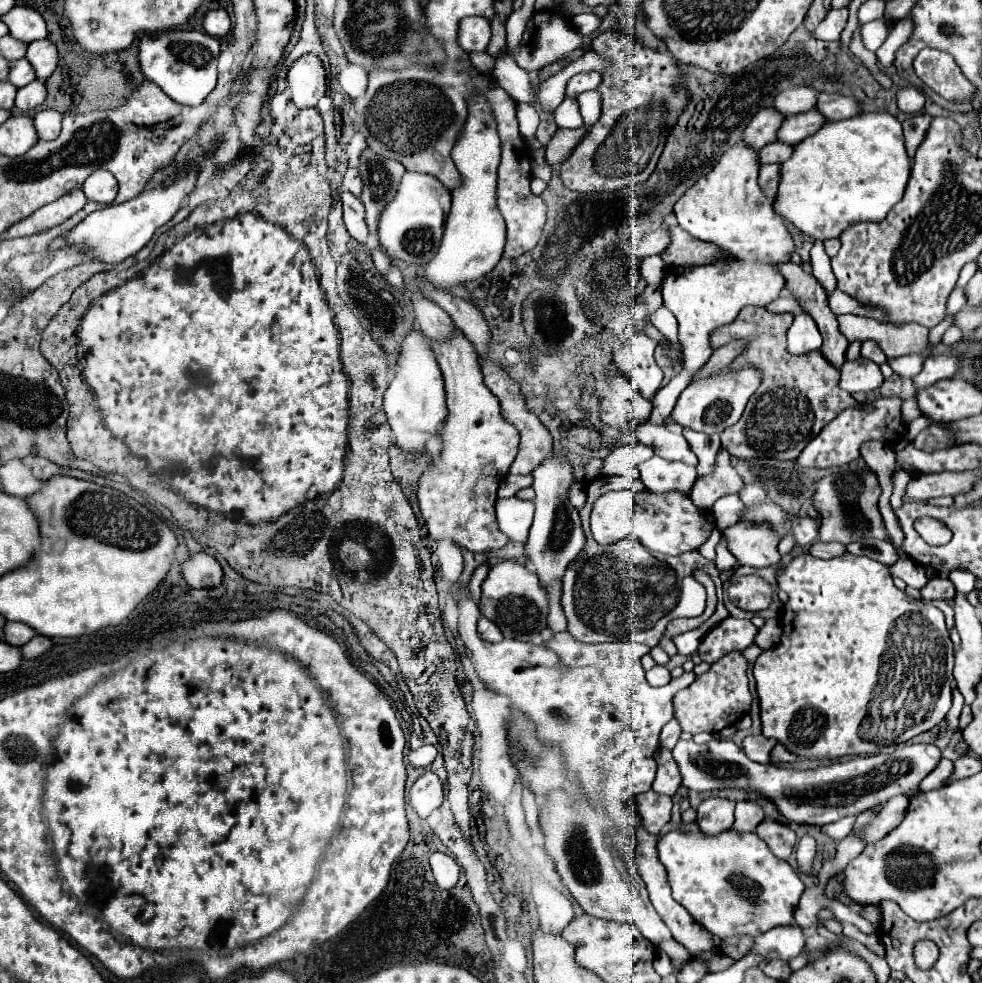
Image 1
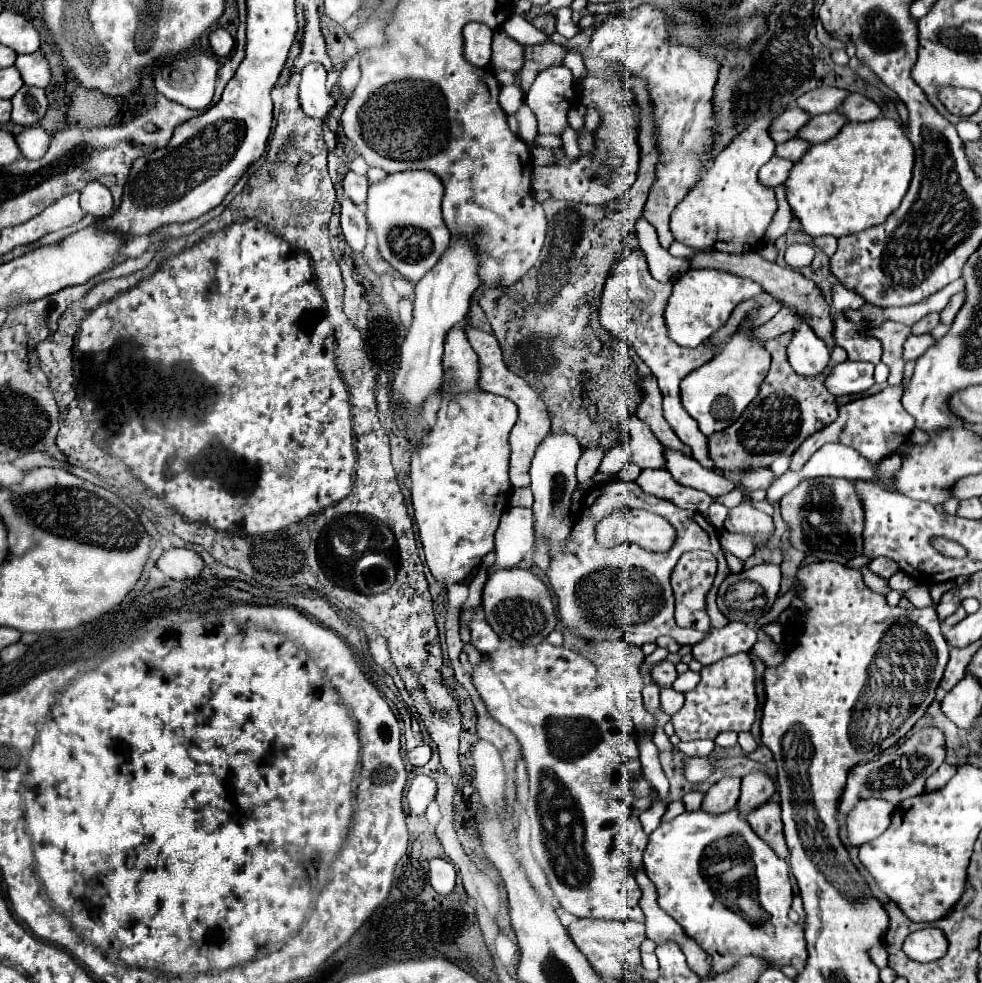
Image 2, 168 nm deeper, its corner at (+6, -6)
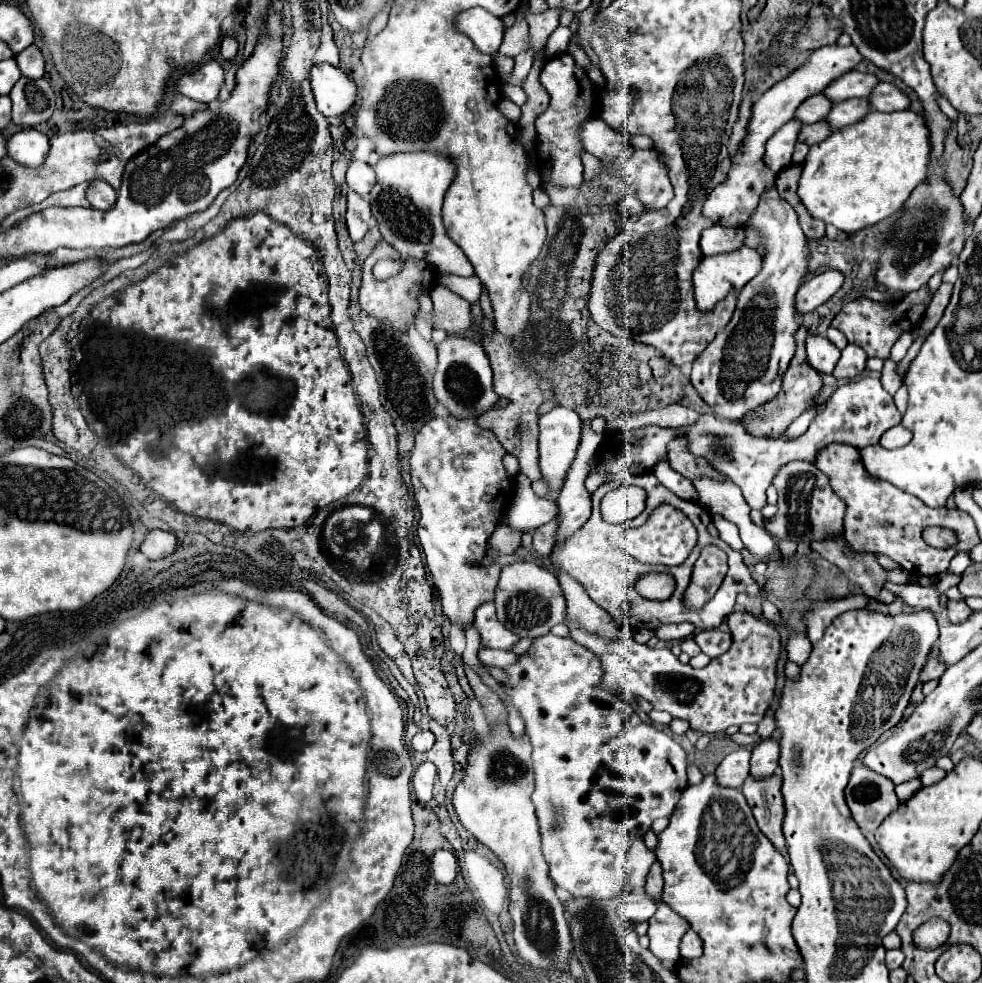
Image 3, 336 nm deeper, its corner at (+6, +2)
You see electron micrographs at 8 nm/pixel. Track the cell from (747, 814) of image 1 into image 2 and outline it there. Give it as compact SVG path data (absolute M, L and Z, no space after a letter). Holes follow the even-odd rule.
M750 772L742 778L742 794L738 800L738 810L746 814L756 806L768 802L776 794L774 780L764 772Z

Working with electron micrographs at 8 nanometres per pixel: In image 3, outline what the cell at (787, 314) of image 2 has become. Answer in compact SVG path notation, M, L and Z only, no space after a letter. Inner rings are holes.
M826 270L816 278L804 282L796 292L796 314L812 312L816 306L824 304L844 282L842 272Z

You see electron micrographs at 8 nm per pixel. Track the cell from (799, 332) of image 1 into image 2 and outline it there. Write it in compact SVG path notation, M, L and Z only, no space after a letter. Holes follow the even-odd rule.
M802 322L788 346L788 360L798 374L816 376L828 368L830 350L826 342L816 338L814 330Z

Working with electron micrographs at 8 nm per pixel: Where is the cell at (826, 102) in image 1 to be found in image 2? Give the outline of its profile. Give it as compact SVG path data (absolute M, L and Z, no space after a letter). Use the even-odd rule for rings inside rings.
M858 92L844 100L840 112L848 120L856 120L856 122L868 122L868 120L874 120L874 118L882 116L882 108L872 98L864 96L864 94L858 94Z

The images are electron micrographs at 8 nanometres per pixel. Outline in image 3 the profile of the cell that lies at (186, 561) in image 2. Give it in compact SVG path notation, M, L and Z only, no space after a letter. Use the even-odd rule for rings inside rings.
M152 530L146 534L146 540L142 542L140 550L150 558L150 560L162 560L170 554L174 554L178 548L178 540L172 532L162 532L162 530Z

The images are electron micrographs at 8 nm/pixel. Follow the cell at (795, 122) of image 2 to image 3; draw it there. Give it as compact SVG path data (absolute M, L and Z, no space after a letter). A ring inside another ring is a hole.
M814 94L812 98L804 100L798 106L794 120L798 120L800 124L814 124L814 122L826 118L830 108L832 108L832 102L828 102L828 98L824 98L822 94Z

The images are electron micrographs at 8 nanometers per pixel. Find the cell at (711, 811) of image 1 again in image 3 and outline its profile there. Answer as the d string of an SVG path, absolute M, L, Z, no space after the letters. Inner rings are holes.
M736 750L728 754L714 772L716 782L724 788L740 788L748 778L748 758L748 750Z

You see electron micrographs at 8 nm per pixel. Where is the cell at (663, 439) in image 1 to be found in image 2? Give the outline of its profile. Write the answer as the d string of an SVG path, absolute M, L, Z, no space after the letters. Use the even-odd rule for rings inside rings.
M666 450L666 470L682 486L704 490L712 498L724 496L736 488L732 480L714 474L710 468L700 466L700 462L676 450Z

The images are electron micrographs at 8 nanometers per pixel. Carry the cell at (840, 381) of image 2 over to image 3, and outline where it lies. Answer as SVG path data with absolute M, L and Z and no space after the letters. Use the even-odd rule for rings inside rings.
M848 344L842 350L842 358L838 360L832 376L834 378L856 378L866 370L866 360L868 360L868 356L864 354L864 350L860 346Z

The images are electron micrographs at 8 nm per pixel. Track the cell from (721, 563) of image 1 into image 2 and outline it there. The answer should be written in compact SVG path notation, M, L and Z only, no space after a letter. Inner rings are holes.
M722 530L720 532L720 544L726 552L732 552L740 560L746 560L754 554L754 542L748 534L732 534L732 532Z

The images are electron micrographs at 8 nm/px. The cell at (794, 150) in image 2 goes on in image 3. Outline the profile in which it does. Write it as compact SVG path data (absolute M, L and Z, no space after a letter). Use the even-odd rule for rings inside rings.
M820 120L820 122L812 124L812 126L802 126L802 130L798 134L798 142L804 142L804 144L812 146L812 144L822 142L828 134L830 134L830 126Z

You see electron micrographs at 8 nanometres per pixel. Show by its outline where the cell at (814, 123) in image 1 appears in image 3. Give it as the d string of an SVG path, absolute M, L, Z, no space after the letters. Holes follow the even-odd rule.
M852 98L852 100L844 100L840 104L834 104L830 114L824 118L824 122L828 122L828 126L832 130L840 130L848 124L858 122L866 112L870 110L868 102L862 98Z

